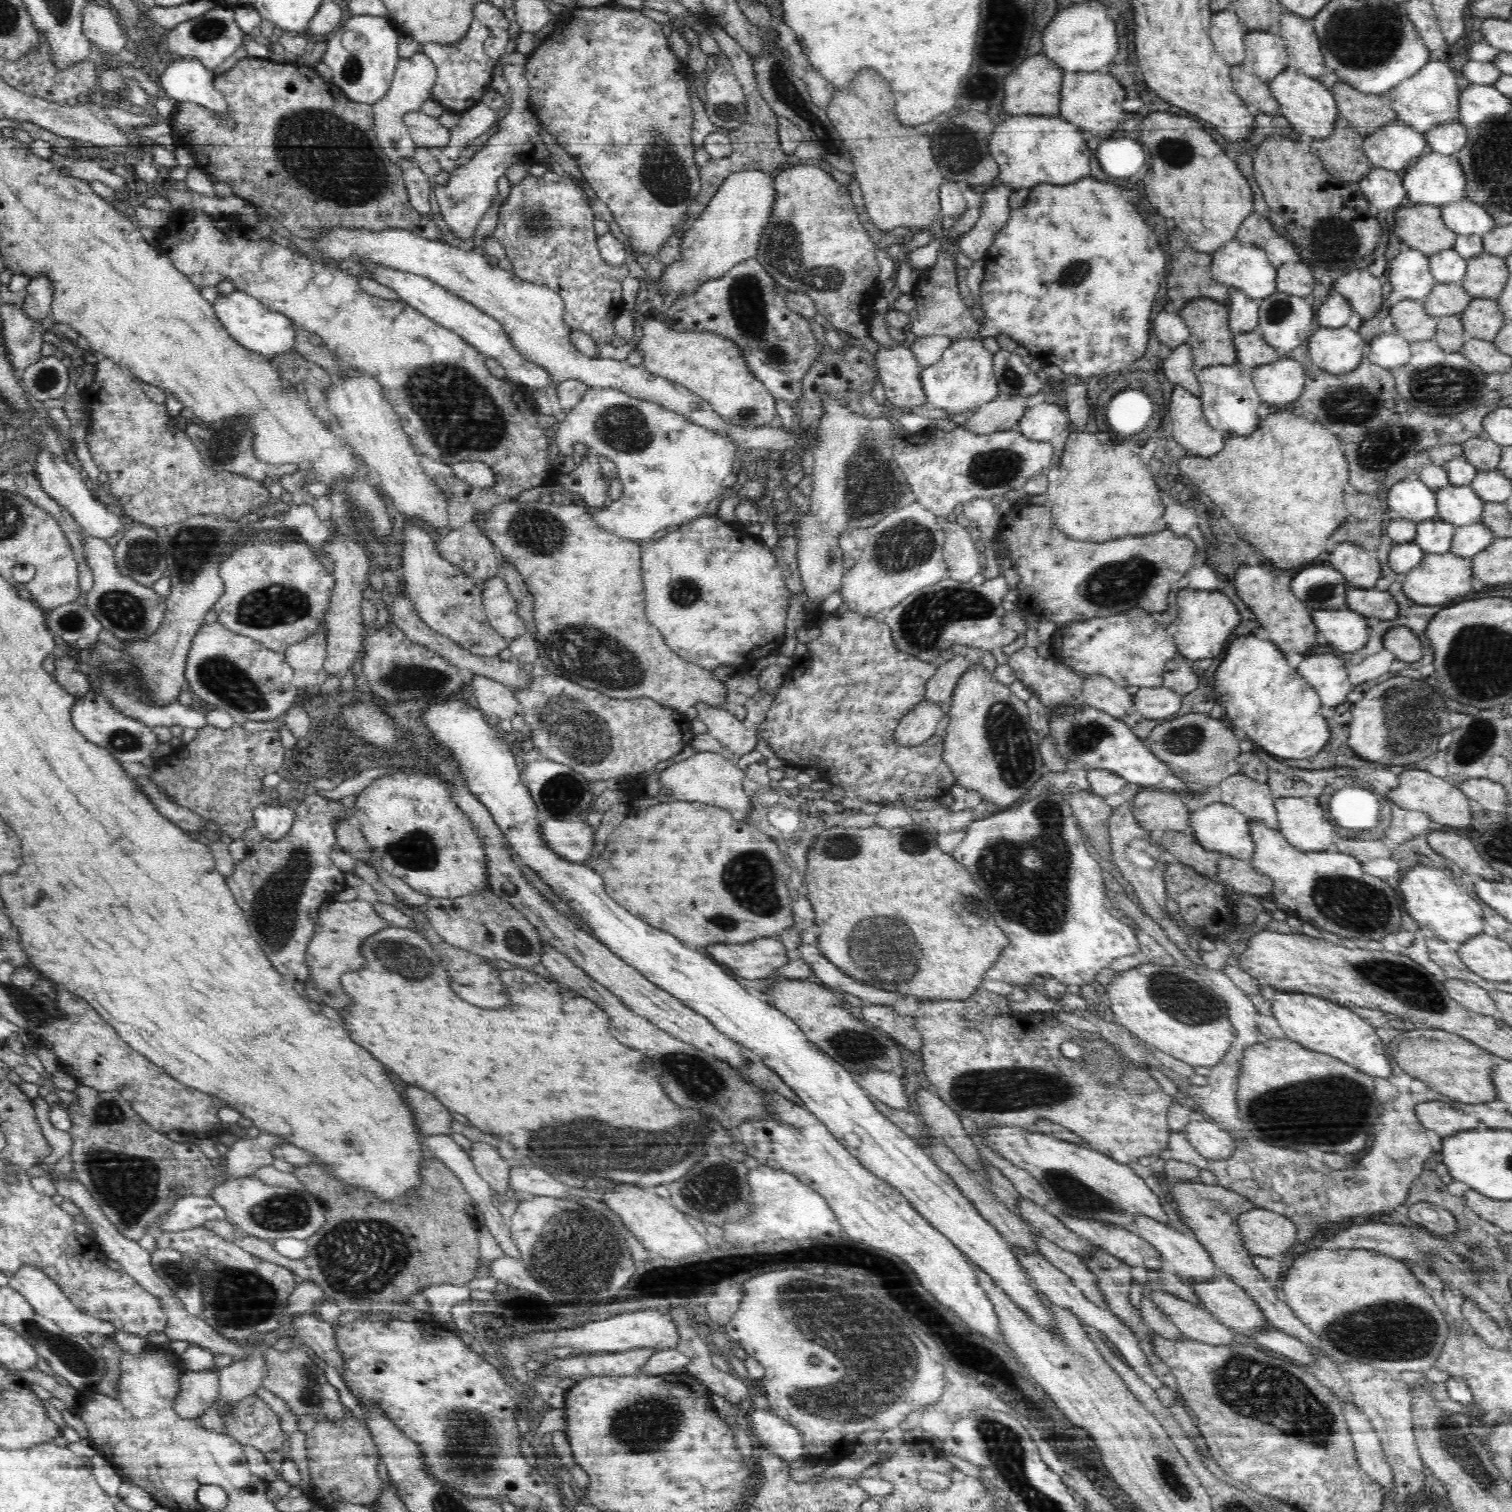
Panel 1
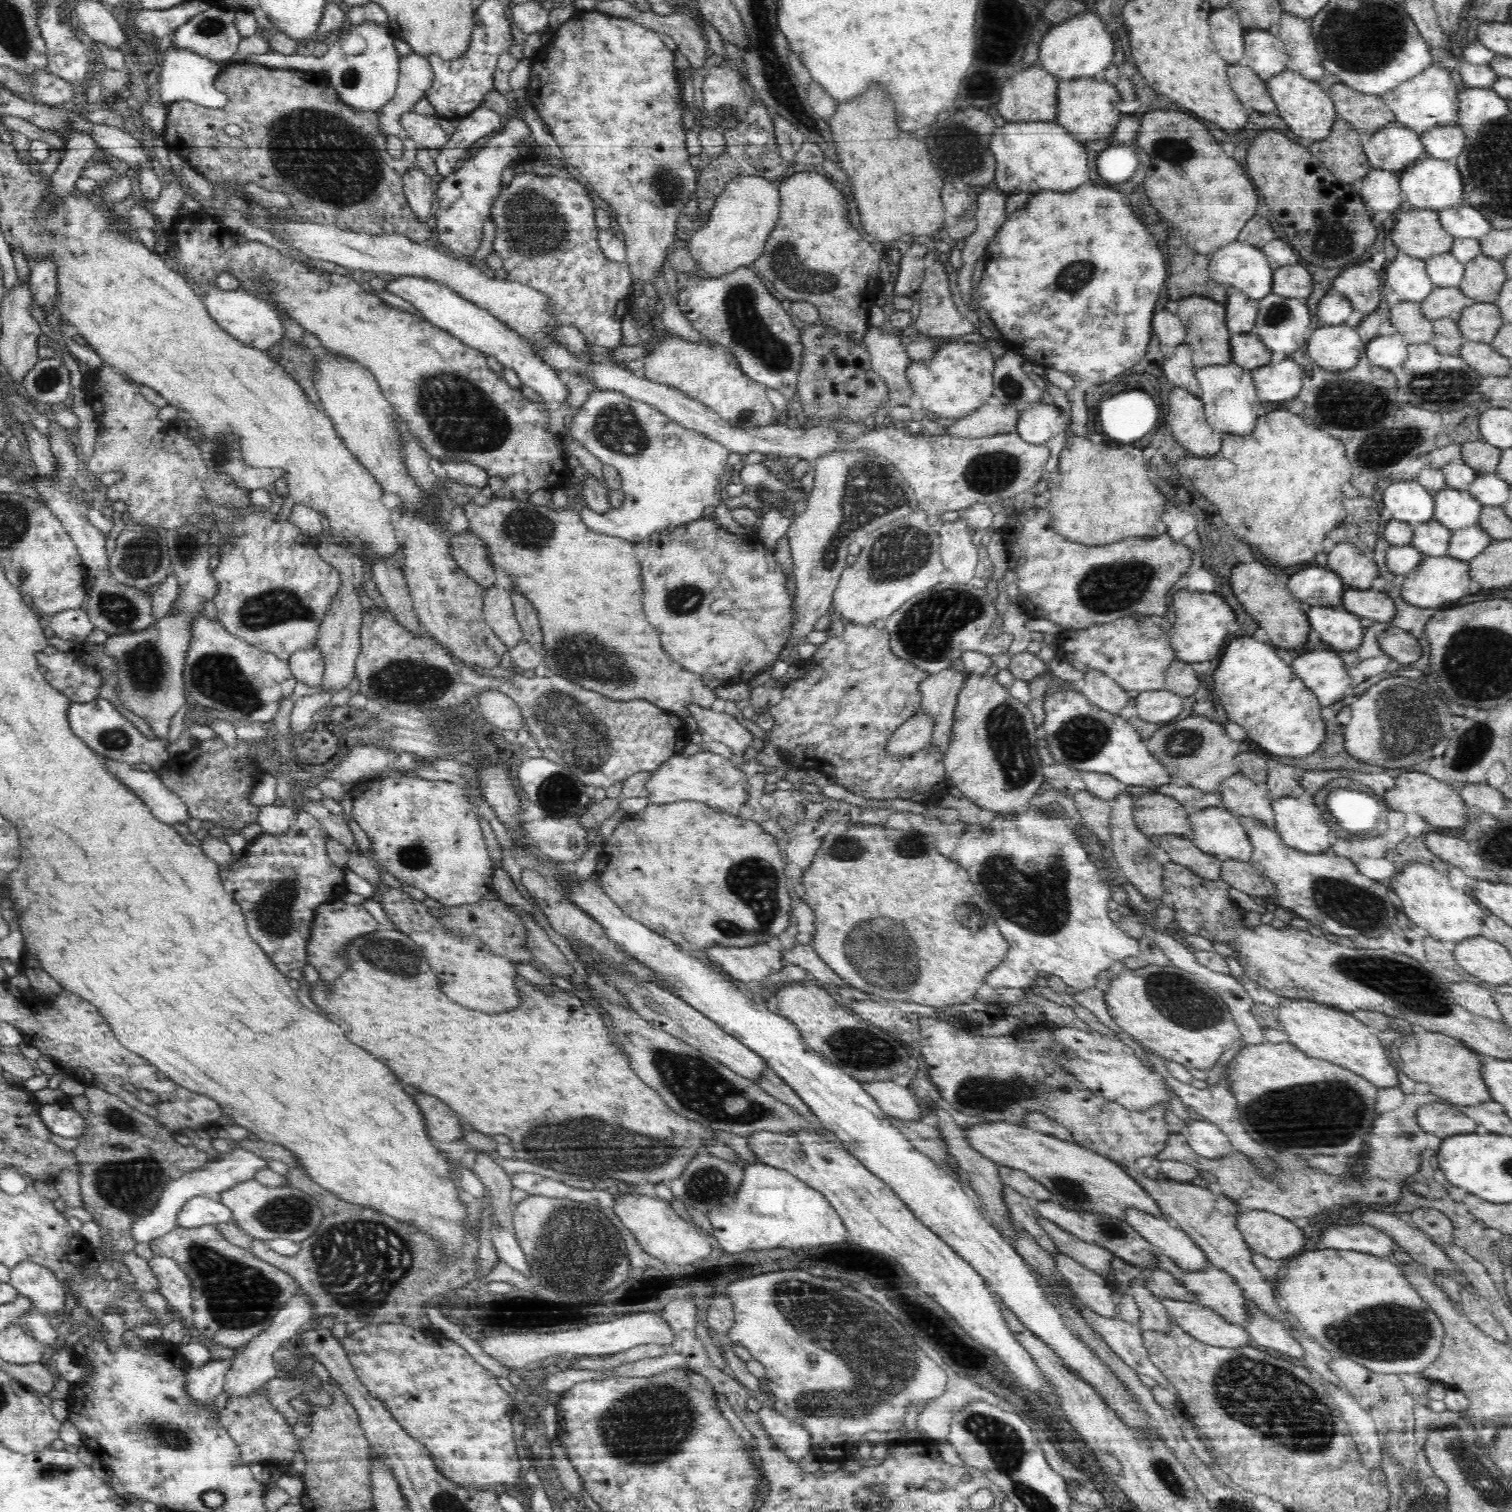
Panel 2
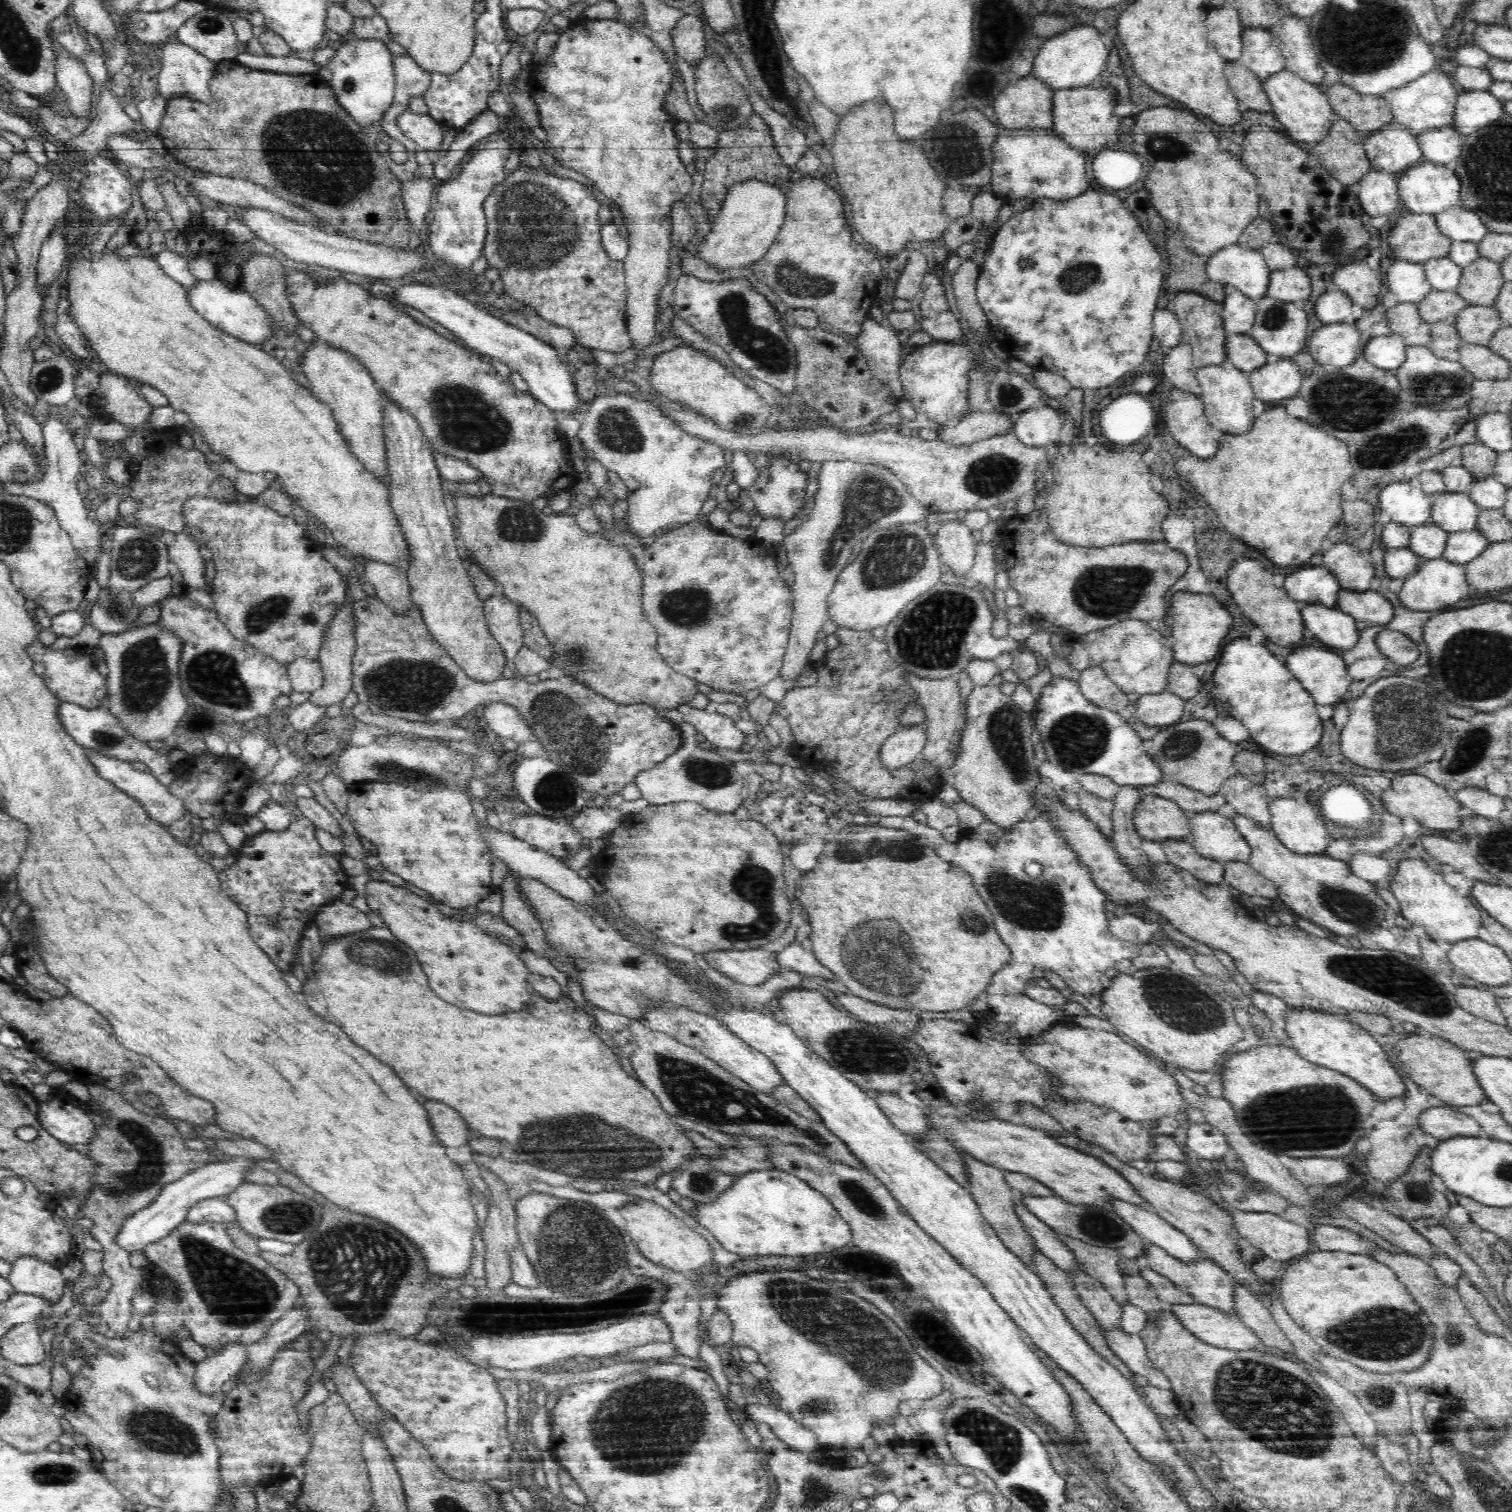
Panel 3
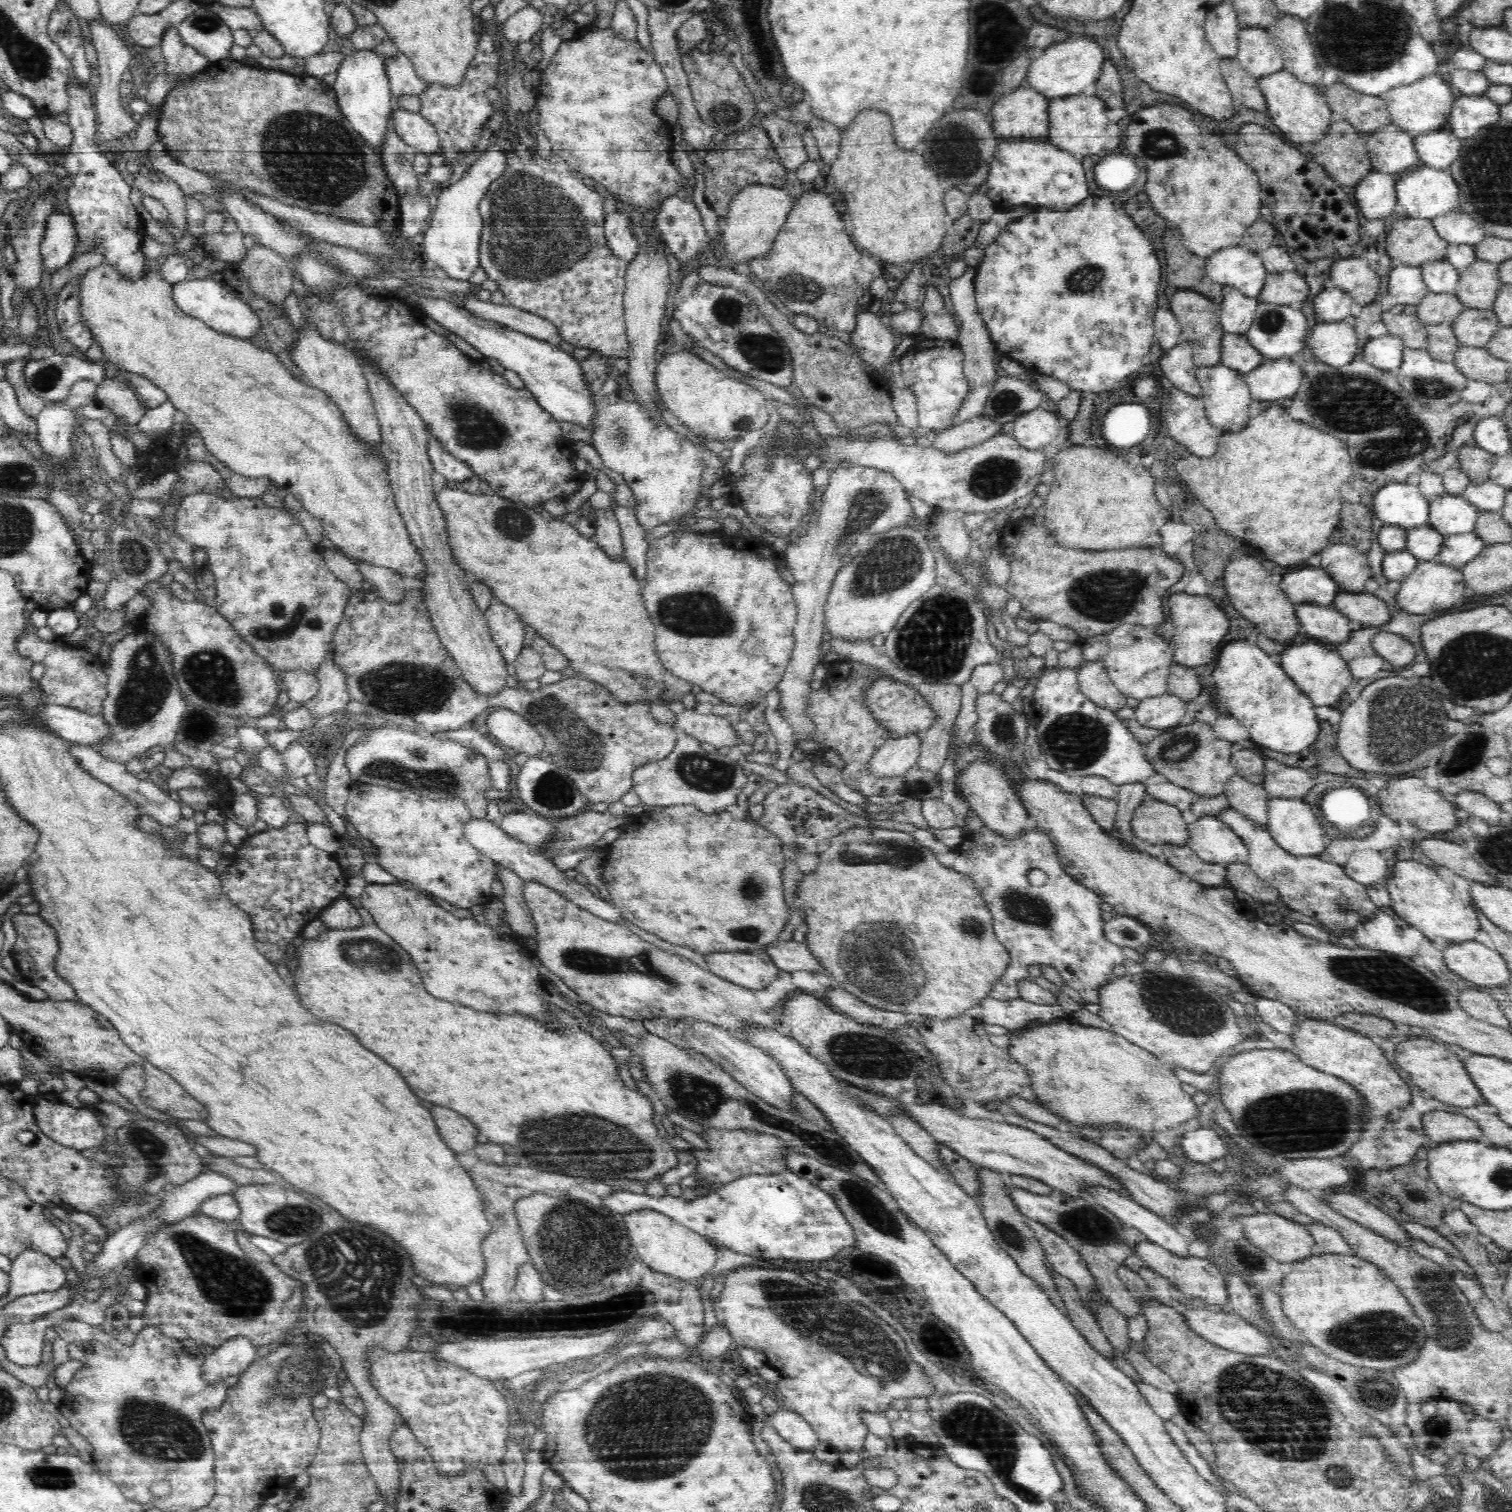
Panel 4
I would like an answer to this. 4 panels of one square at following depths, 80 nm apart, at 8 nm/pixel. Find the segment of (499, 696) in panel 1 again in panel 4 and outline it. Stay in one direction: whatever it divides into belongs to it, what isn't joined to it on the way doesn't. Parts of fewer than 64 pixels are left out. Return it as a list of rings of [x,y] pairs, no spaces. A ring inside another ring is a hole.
[[[494,708],[488,715],[487,726],[498,742],[525,754],[527,758],[541,757],[546,752],[546,743],[536,727],[513,710]]]

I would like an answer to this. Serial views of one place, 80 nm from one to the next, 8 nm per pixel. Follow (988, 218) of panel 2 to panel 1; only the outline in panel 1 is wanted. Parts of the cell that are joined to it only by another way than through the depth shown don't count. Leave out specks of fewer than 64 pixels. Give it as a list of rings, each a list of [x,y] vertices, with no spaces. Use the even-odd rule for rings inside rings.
[[[1002,184],[989,186],[983,193],[983,203],[979,209],[979,219],[966,234],[959,235],[956,249],[961,250],[974,262],[984,258],[985,253],[994,242],[998,231],[1006,224],[1012,209],[1008,198],[1014,192],[1011,186]]]

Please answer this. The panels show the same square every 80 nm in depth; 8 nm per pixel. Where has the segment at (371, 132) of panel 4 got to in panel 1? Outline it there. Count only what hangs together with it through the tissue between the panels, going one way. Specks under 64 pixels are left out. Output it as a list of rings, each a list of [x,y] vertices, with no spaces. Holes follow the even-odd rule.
[[[359,13],[332,33],[328,38],[327,51],[318,62],[332,70],[331,81],[350,100],[372,105],[387,92],[394,80],[396,64],[401,59],[398,52],[400,36],[388,15]]]

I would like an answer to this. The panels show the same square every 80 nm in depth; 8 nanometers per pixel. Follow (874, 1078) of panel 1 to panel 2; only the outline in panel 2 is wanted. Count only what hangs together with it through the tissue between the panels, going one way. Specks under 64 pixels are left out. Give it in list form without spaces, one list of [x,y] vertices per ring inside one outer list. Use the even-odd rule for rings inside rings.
[[[874,1082],[862,1084],[864,1090],[874,1097],[878,1106],[887,1116],[902,1122],[922,1120],[922,1111],[918,1101],[908,1088],[895,1082]]]

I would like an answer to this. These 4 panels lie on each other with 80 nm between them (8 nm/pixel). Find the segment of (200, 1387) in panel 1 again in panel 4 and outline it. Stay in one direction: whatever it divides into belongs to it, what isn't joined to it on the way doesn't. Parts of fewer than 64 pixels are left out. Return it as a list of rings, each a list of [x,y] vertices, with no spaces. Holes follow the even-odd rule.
[[[238,1336],[238,1338],[228,1340],[220,1347],[207,1350],[206,1358],[204,1358],[204,1364],[202,1364],[204,1379],[212,1385],[219,1384],[227,1376],[239,1376],[258,1359],[260,1352],[261,1348],[254,1345],[254,1342],[252,1342],[252,1340],[248,1340],[246,1336]]]

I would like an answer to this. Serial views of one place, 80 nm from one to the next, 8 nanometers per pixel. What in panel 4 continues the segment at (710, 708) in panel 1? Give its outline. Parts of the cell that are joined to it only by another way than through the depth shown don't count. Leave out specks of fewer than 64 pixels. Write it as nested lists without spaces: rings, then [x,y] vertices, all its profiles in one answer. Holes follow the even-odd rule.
[[[681,702],[666,704],[670,712],[674,712],[676,721],[671,727],[678,733],[693,736],[698,742],[708,742],[715,747],[730,746],[736,740],[736,731],[726,717],[699,714],[695,709],[686,708]]]

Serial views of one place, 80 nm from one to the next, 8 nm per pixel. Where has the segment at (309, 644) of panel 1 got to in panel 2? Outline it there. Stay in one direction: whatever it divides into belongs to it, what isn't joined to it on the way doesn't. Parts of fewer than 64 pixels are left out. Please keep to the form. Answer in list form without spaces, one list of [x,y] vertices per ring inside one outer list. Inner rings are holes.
[[[317,646],[310,650],[294,650],[288,661],[296,682],[306,686],[318,686],[322,682],[325,662]]]

